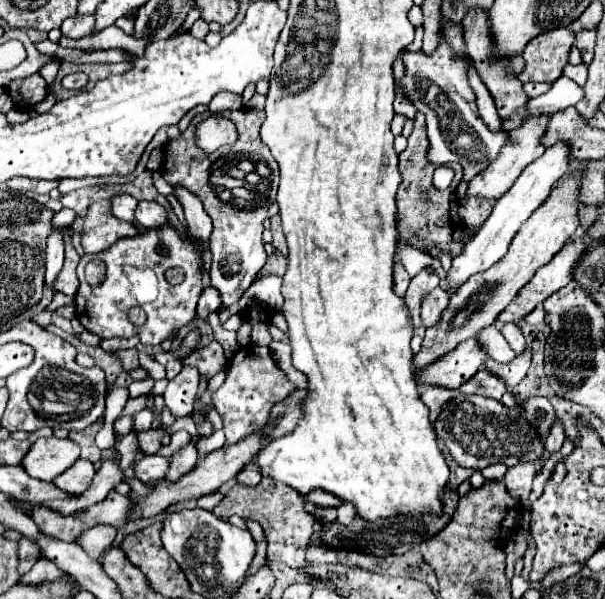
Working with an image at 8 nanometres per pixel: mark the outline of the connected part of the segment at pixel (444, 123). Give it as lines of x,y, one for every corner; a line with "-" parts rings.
444,37
440,39
440,45
434,53
426,55
424,51
416,53
404,53
402,61
406,67
404,77
404,91
408,93
410,101
426,115
428,125
428,161
434,161
438,165
446,163
460,163
464,167
464,181
470,181
474,175
486,169
486,165
498,155
500,147
506,143
504,131
490,131
484,121
480,119
474,103
474,91
470,89
466,81
464,61
452,57
452,49
446,47

